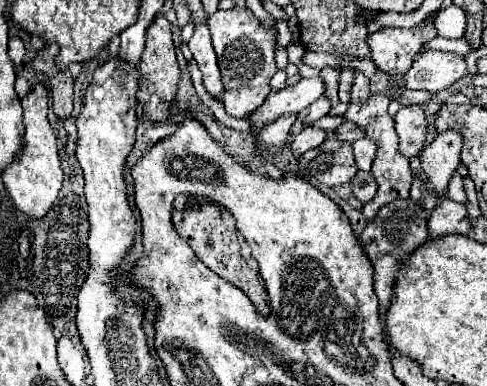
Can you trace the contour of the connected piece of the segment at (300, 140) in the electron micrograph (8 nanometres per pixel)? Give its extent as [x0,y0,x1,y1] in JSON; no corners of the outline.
[291,127,327,157]

